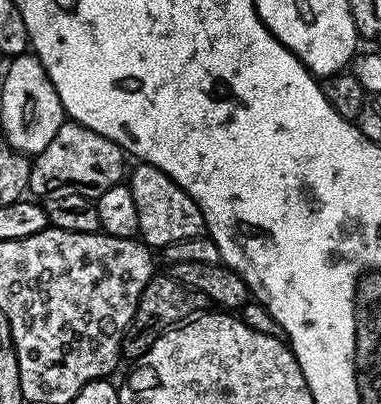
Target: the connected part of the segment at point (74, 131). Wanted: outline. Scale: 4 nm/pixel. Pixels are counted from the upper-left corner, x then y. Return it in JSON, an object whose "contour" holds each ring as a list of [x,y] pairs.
{"contour":[[[66,122],[58,134],[54,134],[50,146],[35,153],[31,161],[28,192],[36,198],[58,194],[82,194],[95,198],[125,179],[124,160],[124,149],[110,138],[81,124]]]}

